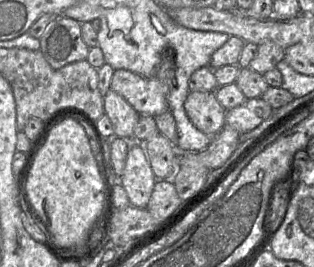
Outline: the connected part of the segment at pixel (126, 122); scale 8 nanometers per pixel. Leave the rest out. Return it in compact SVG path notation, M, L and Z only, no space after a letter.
M109 90L103 96L104 113L109 117L116 137L133 140L140 114L118 93Z

